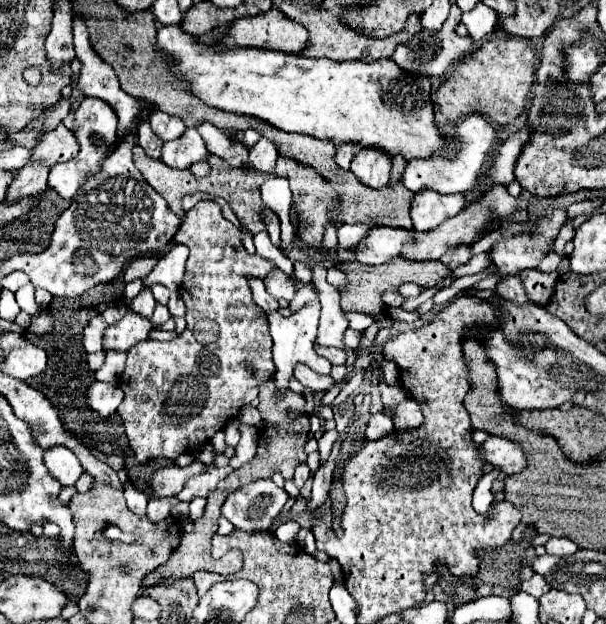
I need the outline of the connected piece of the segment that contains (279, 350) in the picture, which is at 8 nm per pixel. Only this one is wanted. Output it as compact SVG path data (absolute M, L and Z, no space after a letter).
M319 299L309 301L305 307L301 307L297 313L293 313L291 317L283 317L277 315L277 311L269 313L269 325L271 325L271 337L273 337L273 361L275 361L275 381L279 389L287 389L287 381L293 375L293 367L297 363L305 363L307 367L311 367L315 373L323 373L329 375L331 373L331 363L325 357L319 357L315 353L315 335L317 335L317 327L319 327L319 315L321 315L321 303Z

